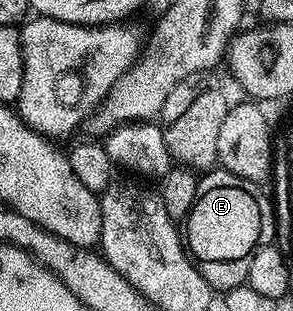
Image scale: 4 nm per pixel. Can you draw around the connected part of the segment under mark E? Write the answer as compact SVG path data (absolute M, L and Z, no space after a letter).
M216 167L200 177L200 186L194 207L186 218L186 248L198 271L214 291L227 291L247 282L250 275L250 263L262 239L276 236L276 214L269 194L259 185L250 183L230 171Z

